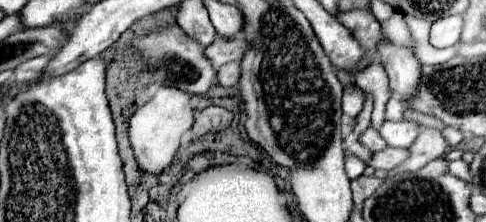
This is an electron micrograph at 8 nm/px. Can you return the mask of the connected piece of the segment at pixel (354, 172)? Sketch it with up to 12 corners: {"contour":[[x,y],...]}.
{"contour":[[346,154],[345,170],[350,180],[364,173],[366,164]]}

